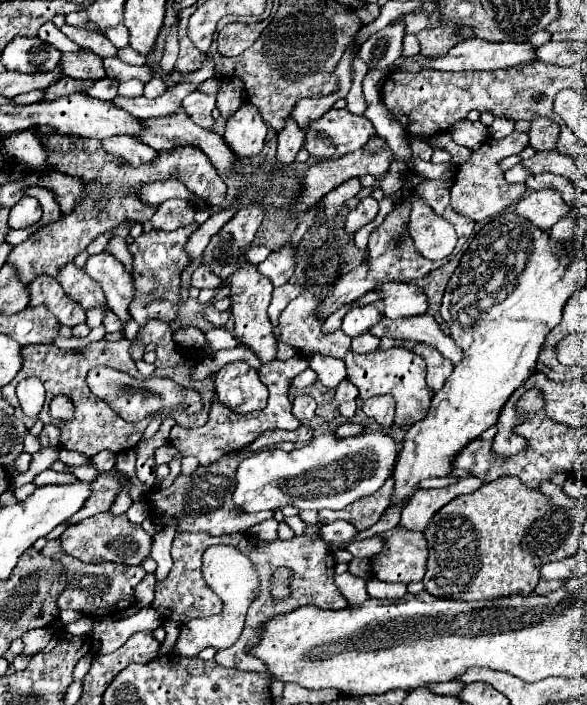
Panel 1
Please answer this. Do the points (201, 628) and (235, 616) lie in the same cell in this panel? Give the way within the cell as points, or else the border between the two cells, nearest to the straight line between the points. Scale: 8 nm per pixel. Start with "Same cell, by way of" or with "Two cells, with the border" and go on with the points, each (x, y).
Same cell, by way of (218, 626)

